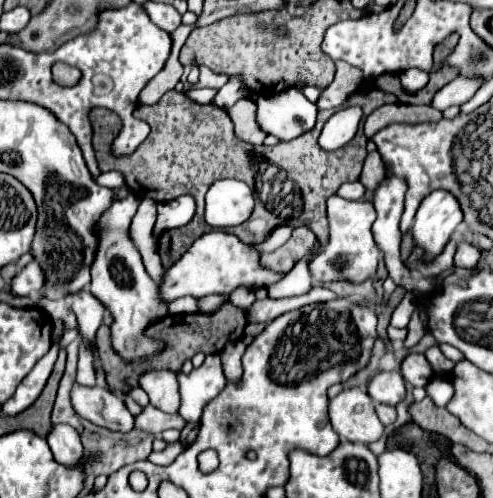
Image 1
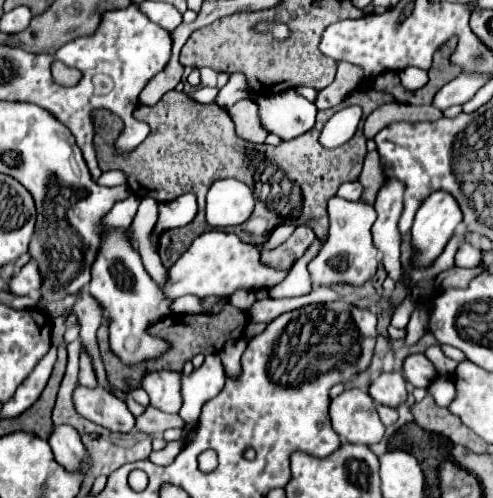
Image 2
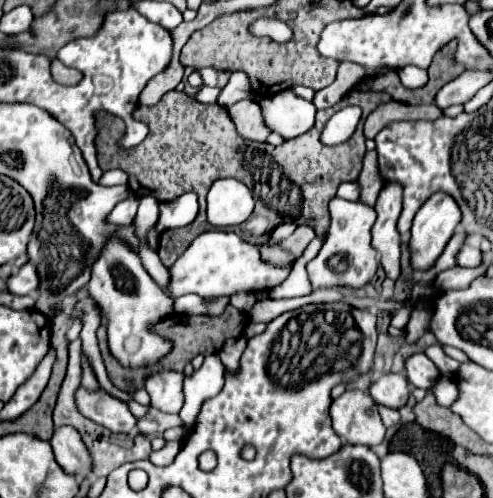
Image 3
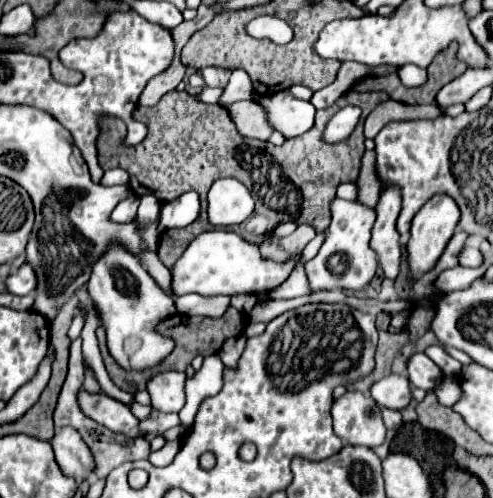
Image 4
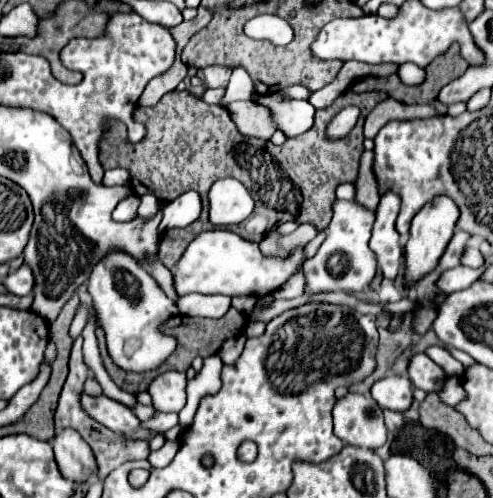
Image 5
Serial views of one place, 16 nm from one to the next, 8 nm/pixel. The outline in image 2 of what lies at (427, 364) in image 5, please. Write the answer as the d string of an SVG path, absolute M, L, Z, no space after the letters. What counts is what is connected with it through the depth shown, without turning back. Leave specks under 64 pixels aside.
M410 354L404 360L402 370L406 382L410 382L416 388L426 388L436 378L436 370L432 368L430 360L424 354Z

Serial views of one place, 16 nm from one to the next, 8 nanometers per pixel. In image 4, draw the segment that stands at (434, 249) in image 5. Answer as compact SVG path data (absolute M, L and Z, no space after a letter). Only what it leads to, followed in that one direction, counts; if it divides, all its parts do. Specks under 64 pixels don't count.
M436 194L432 200L424 204L424 208L418 210L418 214L412 220L412 230L410 230L410 240L408 240L408 266L410 266L410 276L424 274L434 268L436 260L442 256L448 240L454 234L454 228L460 222L460 208L456 202L446 196L446 194Z

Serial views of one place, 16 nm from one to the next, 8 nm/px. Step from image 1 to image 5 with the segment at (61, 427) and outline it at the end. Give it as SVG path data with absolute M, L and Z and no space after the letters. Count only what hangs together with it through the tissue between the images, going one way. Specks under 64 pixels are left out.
M64 428L56 432L52 438L52 448L56 454L56 462L60 466L60 472L66 478L74 482L86 482L90 474L96 474L94 454L74 428Z

